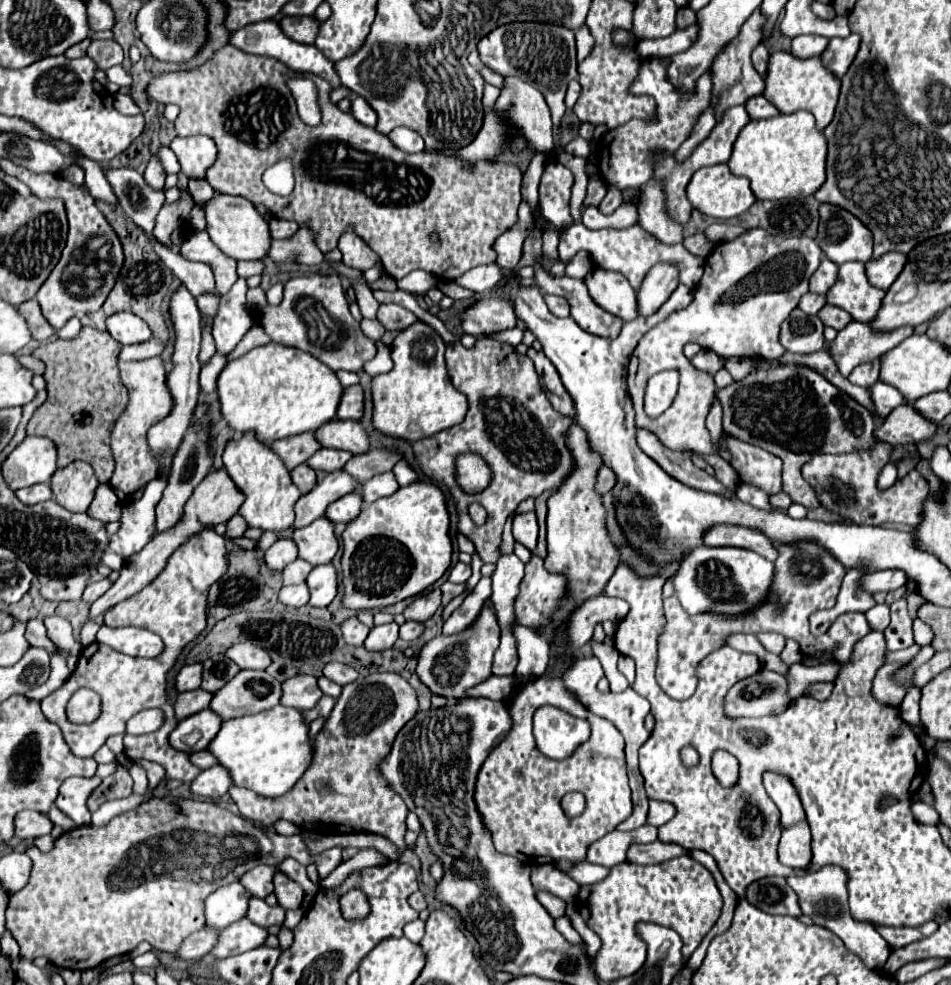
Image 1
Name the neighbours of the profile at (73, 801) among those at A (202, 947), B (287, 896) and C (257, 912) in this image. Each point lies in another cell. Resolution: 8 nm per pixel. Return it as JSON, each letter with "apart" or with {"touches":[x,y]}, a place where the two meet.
{"A":"apart","B":"apart","C":"apart"}

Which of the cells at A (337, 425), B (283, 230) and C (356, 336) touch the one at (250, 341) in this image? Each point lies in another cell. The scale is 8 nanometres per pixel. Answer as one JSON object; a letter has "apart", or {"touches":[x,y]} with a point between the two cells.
{"A":"apart","B":"apart","C":{"touches":[263,329]}}

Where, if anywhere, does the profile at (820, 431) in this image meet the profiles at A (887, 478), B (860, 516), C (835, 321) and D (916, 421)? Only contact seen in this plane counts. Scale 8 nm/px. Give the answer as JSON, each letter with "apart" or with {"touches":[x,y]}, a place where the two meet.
{"A":"apart","B":{"touches":[832,454]},"C":"apart","D":{"touches":[874,433]}}

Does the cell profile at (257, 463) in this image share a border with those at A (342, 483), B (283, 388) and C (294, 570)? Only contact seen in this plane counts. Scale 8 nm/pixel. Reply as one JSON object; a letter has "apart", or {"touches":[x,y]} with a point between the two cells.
{"A":{"touches":[295,514]},"B":{"touches":[257,436]},"C":"apart"}

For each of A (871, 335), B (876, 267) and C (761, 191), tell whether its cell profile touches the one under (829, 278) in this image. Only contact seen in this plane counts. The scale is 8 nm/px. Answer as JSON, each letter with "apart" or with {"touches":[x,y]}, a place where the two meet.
{"A":"apart","B":"apart","C":"apart"}

